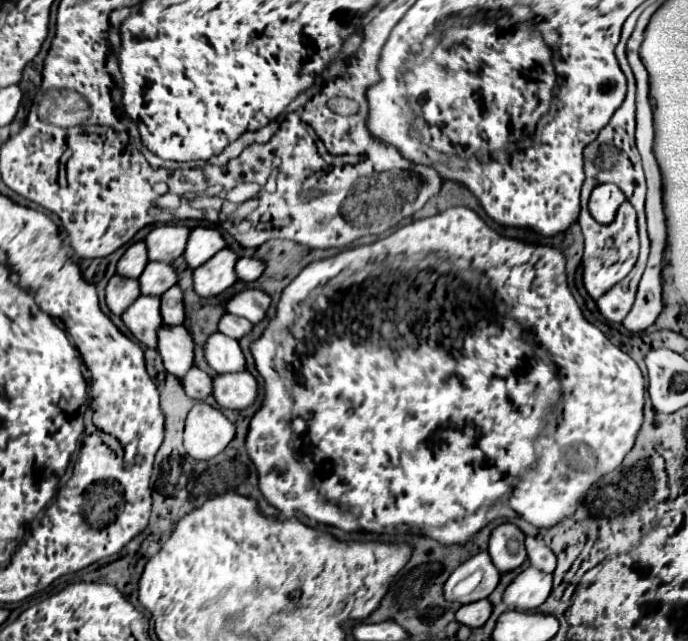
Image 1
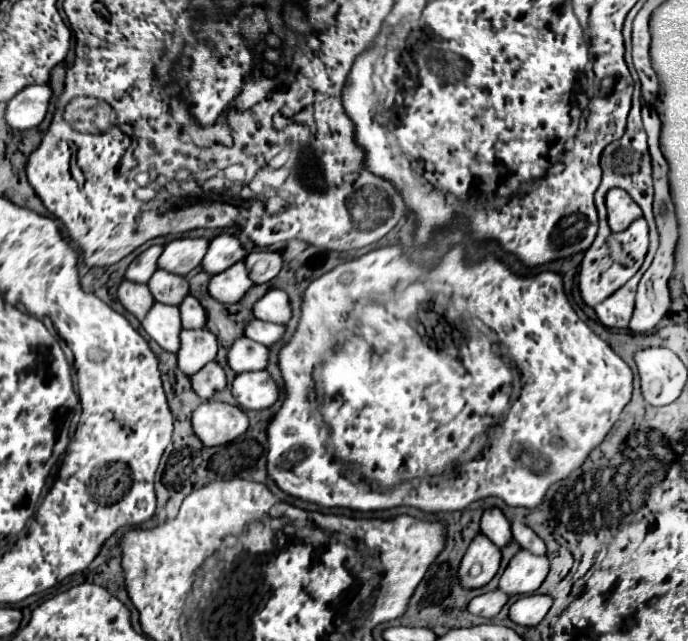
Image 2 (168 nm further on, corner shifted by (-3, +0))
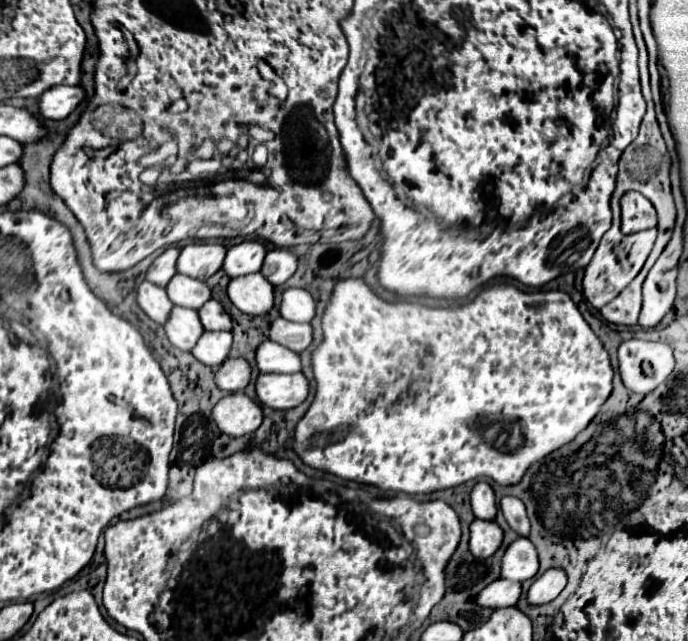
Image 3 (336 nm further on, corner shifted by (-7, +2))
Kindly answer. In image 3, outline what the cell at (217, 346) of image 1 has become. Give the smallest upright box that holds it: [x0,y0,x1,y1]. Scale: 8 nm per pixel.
[255,340,301,374]

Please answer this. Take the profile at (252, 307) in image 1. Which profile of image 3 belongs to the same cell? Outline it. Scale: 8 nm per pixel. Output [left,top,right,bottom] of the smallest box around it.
[279,288,315,322]

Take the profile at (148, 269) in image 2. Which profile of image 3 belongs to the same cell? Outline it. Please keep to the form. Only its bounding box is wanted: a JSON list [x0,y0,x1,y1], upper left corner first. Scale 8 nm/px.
[145,246,179,286]

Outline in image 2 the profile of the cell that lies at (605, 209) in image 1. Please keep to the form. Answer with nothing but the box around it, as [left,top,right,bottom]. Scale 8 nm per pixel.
[607,190,643,232]

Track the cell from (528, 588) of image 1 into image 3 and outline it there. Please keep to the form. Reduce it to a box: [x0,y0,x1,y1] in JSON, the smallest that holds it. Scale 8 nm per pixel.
[501,538,539,582]

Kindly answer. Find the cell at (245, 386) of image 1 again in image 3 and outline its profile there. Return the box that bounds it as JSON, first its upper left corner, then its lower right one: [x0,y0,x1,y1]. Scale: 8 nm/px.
[255,374,309,410]

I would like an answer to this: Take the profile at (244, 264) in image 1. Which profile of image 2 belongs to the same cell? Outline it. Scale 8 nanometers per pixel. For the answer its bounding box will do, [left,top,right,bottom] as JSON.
[245,250,283,284]

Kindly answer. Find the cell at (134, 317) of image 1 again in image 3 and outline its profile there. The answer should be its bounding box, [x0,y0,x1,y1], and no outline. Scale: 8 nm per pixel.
[163,306,205,350]

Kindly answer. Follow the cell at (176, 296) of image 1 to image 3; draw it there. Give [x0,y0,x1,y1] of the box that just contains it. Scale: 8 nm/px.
[197,300,231,330]

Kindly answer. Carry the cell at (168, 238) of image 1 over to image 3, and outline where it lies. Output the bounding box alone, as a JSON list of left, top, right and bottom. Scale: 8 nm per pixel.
[175,242,225,280]

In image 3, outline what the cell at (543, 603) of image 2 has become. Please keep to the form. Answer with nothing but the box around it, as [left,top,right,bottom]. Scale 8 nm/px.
[527,568,567,606]

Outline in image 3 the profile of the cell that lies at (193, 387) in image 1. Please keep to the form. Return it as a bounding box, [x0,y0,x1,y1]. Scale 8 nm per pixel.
[215,358,251,392]

